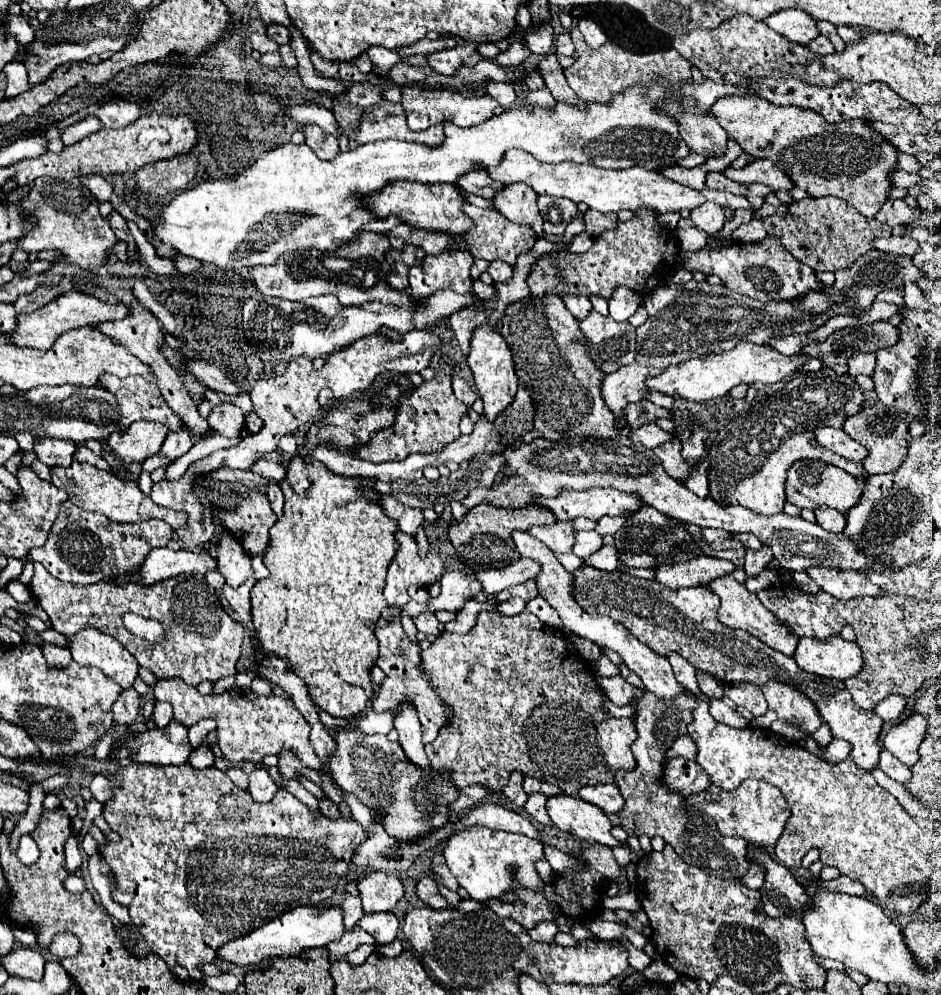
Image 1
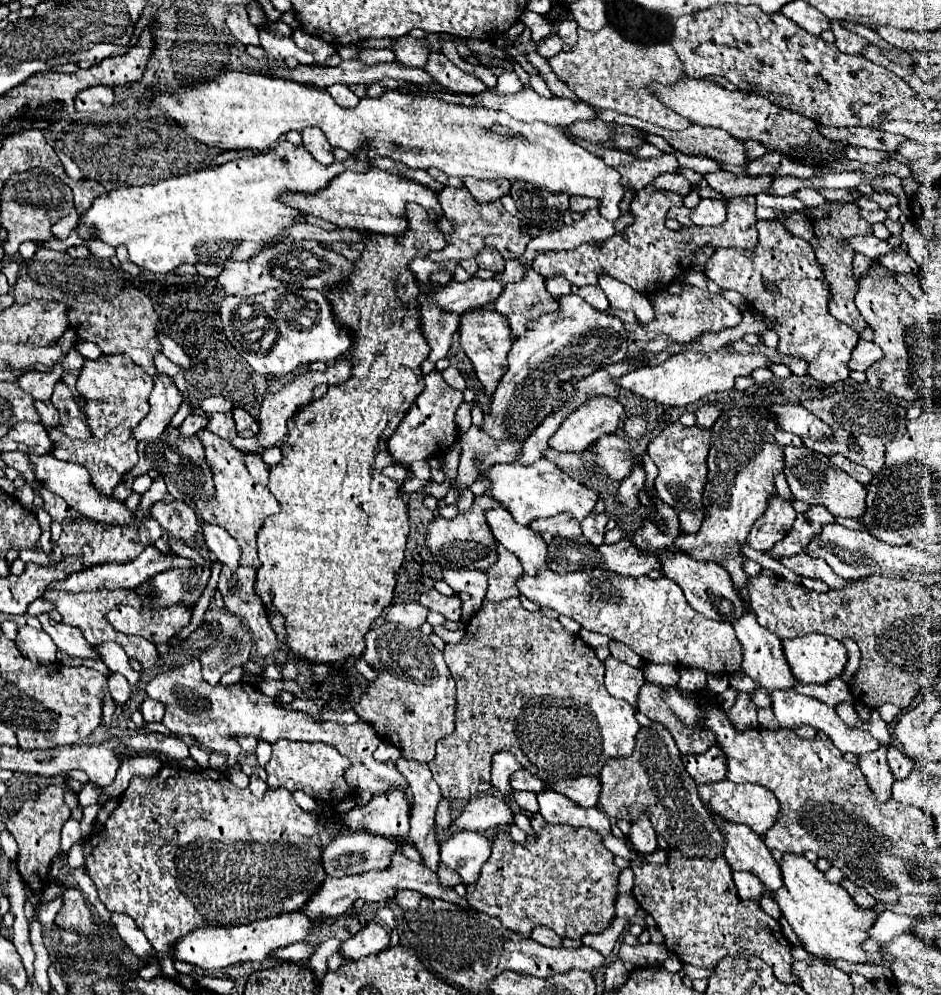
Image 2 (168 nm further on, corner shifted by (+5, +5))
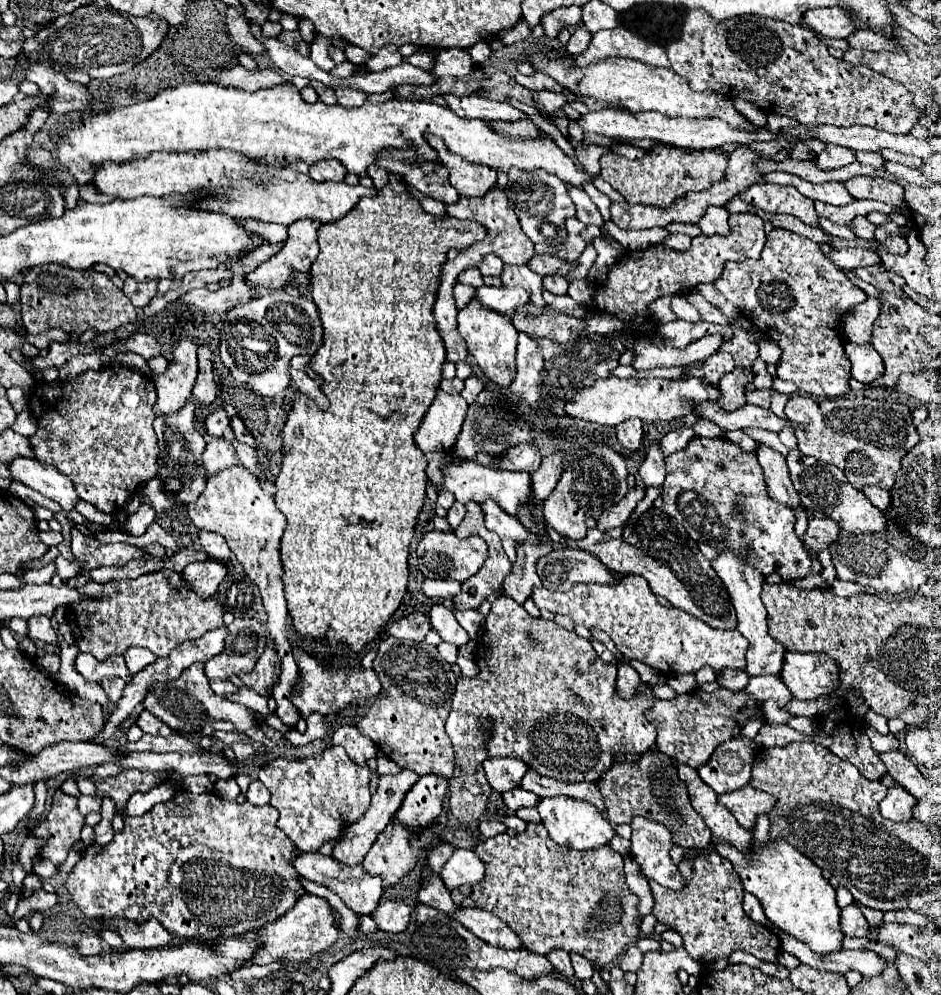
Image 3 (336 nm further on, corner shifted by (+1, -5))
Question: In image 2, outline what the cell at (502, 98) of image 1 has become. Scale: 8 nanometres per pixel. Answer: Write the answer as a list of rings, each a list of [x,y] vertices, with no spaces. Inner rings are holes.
[[[430,53],[428,61],[424,65],[424,71],[444,89],[452,91],[452,93],[466,93],[466,95],[474,95],[480,93],[486,85],[474,77],[464,73],[462,69],[458,69],[452,61],[446,59],[446,55],[442,53]]]

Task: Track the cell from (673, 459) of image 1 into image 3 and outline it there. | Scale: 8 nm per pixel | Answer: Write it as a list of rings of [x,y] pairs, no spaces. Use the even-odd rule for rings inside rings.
[[[694,437],[684,449],[666,457],[666,481],[654,507],[682,521],[694,541],[704,541],[718,551],[738,551],[746,545],[750,549],[746,563],[756,567],[762,575],[778,573],[784,581],[796,581],[822,571],[822,563],[808,555],[794,533],[794,513],[766,495],[756,455],[744,453],[728,439]],[[736,501],[742,503],[742,513],[734,517],[732,503]]]

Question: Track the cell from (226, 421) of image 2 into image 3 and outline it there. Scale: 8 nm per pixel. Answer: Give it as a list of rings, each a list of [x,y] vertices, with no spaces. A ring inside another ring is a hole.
[[[210,437],[208,445],[204,449],[202,461],[206,465],[206,477],[212,473],[218,473],[224,467],[236,465],[238,463],[238,455],[236,449],[232,447],[232,443],[228,443],[224,437]]]

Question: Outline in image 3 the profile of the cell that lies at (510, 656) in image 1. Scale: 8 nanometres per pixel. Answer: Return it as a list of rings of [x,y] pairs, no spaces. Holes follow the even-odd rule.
[[[508,595],[498,597],[486,615],[486,627],[480,635],[482,645],[474,663],[478,665],[476,677],[458,677],[452,711],[446,719],[446,733],[454,745],[454,775],[448,779],[450,811],[460,823],[478,821],[490,797],[490,783],[484,779],[482,763],[486,755],[516,757],[542,777],[552,777],[566,783],[592,781],[596,783],[612,765],[618,755],[642,755],[656,741],[656,729],[644,717],[644,711],[654,703],[652,691],[646,687],[638,699],[620,699],[614,691],[616,665],[604,663],[590,641],[568,631],[554,621],[532,617],[522,605],[514,603]],[[490,719],[490,733],[484,733],[478,723]]]

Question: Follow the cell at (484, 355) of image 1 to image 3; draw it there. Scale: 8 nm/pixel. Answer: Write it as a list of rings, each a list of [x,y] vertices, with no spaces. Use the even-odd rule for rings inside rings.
[[[472,299],[458,313],[458,331],[460,331],[462,339],[466,341],[468,353],[476,359],[476,363],[482,369],[482,373],[486,375],[486,379],[490,383],[494,383],[496,387],[508,389],[514,375],[516,375],[514,355],[516,355],[516,343],[518,343],[518,331],[514,329],[510,317],[500,315],[496,311],[490,311],[486,307],[482,307],[476,299]]]

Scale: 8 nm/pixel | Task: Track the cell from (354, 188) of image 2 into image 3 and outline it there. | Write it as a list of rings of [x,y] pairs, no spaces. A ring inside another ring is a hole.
[[[210,149],[196,153],[152,153],[146,159],[134,159],[130,163],[104,163],[98,167],[92,181],[102,193],[110,193],[120,199],[136,199],[142,195],[164,197],[170,193],[190,193],[194,189],[214,191],[198,203],[208,211],[222,211],[236,219],[258,219],[280,225],[290,225],[298,219],[318,219],[318,223],[334,223],[342,219],[362,197],[376,195],[374,187],[348,185],[334,181],[314,181],[310,175],[298,173],[290,167],[270,167],[262,159],[246,159],[234,151]]]

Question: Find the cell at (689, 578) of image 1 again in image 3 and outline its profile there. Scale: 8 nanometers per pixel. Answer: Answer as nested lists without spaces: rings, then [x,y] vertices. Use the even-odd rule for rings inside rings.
[[[814,517],[814,519],[808,521],[808,529],[806,529],[806,535],[804,535],[802,543],[808,549],[812,549],[812,551],[818,553],[818,551],[826,549],[832,541],[836,541],[838,533],[840,533],[840,527],[832,519],[828,519],[828,517],[816,519]]]

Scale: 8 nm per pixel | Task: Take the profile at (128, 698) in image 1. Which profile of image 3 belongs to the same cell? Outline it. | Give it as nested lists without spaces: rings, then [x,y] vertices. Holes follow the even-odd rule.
[[[104,679],[100,685],[104,687],[104,691],[106,691],[106,695],[110,697],[112,703],[116,703],[118,699],[122,699],[122,691],[126,687],[126,683],[122,679]]]

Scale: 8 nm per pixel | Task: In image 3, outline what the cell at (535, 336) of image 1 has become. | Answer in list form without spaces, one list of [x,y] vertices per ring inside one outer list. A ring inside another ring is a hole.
[[[504,265],[502,271],[502,285],[504,287],[522,287],[530,293],[530,303],[536,307],[546,307],[542,299],[542,277],[528,269],[528,265]]]

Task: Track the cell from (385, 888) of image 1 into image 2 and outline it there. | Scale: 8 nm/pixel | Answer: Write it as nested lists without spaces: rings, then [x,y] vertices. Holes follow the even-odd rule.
[[[394,853],[392,857],[392,863],[386,867],[386,869],[380,869],[380,871],[366,871],[362,875],[354,875],[354,877],[342,877],[342,879],[332,879],[332,877],[326,877],[324,883],[320,885],[318,893],[314,893],[314,897],[310,897],[310,901],[306,901],[306,907],[302,907],[300,911],[304,915],[308,915],[314,923],[322,923],[324,919],[332,917],[340,917],[344,915],[356,899],[362,899],[362,901],[388,901],[396,895],[398,889],[414,889],[426,897],[436,897],[436,899],[442,899],[442,901],[448,901],[448,903],[454,903],[454,905],[460,905],[464,909],[470,909],[470,905],[464,901],[464,897],[458,897],[454,889],[448,889],[448,887],[442,887],[442,883],[438,881],[436,873],[426,869],[422,863],[416,863],[416,861],[410,861],[406,859],[402,853]]]

